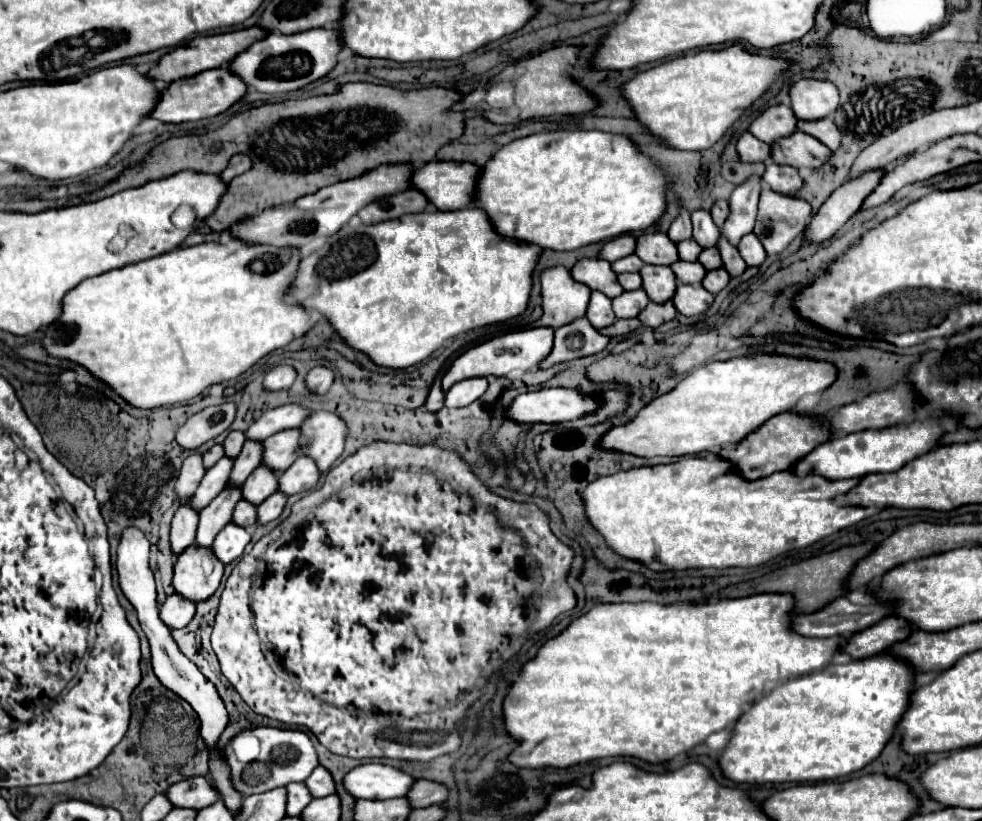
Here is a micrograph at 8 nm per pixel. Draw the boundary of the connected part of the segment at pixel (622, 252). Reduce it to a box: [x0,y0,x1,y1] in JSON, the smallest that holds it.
[601,234,637,262]

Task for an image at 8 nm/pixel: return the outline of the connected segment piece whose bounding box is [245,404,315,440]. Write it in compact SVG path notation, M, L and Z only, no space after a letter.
M285 404L279 408L267 410L255 424L251 424L251 428L245 434L251 440L265 440L281 430L301 426L301 420L305 420L305 416L311 416L313 412L315 410L303 404Z

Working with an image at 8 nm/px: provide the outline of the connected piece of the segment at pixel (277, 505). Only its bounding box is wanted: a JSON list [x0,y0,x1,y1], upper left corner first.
[257,492,287,524]

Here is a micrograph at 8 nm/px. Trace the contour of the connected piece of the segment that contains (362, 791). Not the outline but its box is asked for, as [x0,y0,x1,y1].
[343,762,417,800]

